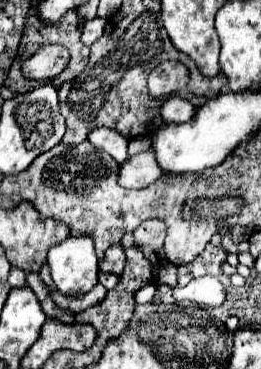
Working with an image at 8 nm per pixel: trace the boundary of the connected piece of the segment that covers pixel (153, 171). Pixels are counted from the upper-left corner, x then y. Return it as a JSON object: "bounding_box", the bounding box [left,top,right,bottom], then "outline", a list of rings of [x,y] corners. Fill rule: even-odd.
{"bounding_box":[119,150,163,188],"outline":[[[151,150],[139,152],[131,156],[127,162],[119,164],[119,180],[125,188],[145,188],[151,182],[155,182],[163,174],[161,168],[157,168],[155,154]]]}

